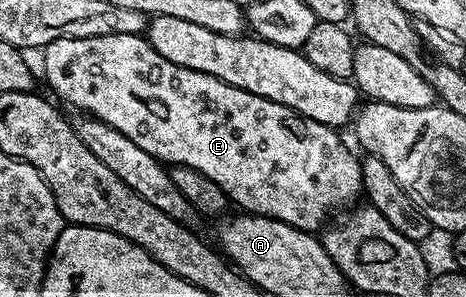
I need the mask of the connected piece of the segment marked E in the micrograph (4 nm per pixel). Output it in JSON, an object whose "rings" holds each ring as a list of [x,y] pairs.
{"rings":[[[145,35],[60,38],[46,45],[44,55],[46,80],[64,103],[78,108],[74,110],[79,113],[108,122],[108,126],[132,138],[140,150],[148,150],[148,154],[163,164],[182,164],[212,178],[212,182],[247,213],[267,216],[313,233],[318,230],[314,228],[321,229],[327,223],[329,208],[342,208],[363,195],[362,161],[346,149],[335,129],[293,112],[288,106],[280,106],[280,102],[225,84],[217,76],[176,66],[168,62],[168,58],[156,54]]]}

